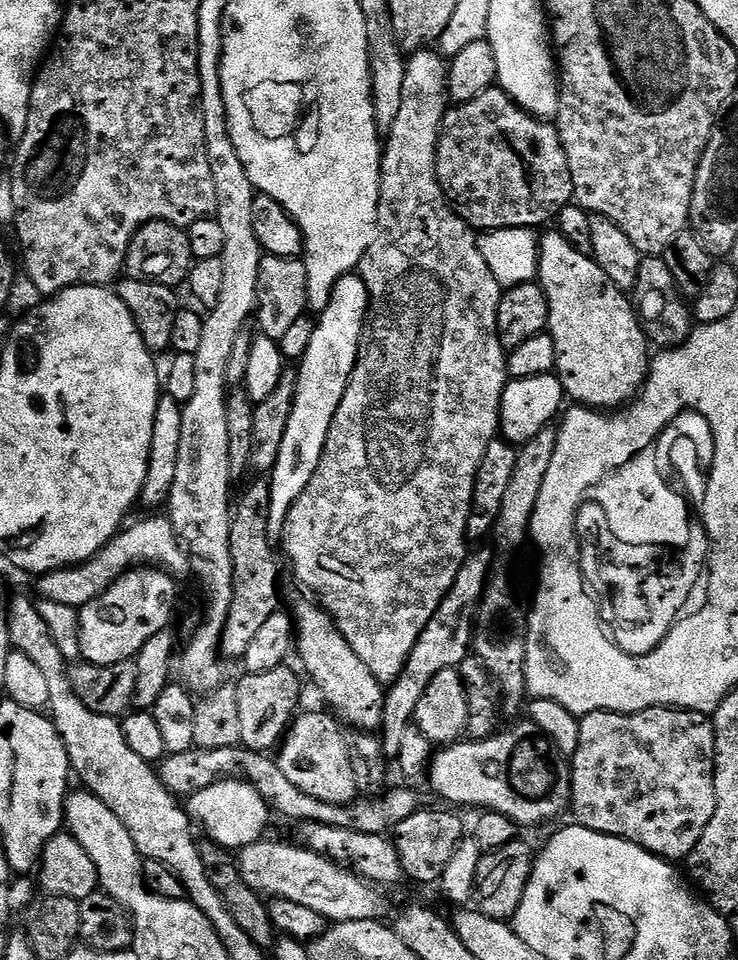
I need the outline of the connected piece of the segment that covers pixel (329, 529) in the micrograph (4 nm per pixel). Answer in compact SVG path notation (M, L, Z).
M421 50L411 53L404 65L406 79L402 82L402 106L394 126L387 129L386 143L380 157L380 205L376 219L376 234L372 245L360 259L358 275L364 280L368 291L368 318L364 321L364 334L360 337L360 353L356 356L356 365L352 377L348 379L348 388L344 391L342 402L332 419L332 425L318 462L318 470L310 478L306 490L294 502L284 520L284 552L296 571L296 576L314 593L315 599L323 604L324 609L336 621L338 630L350 642L354 654L370 666L370 674L378 678L381 684L392 684L402 672L418 634L426 630L426 622L434 618L434 610L446 598L458 570L464 564L466 547L464 540L468 536L468 515L472 509L474 482L478 466L482 466L482 454L486 446L497 439L501 431L500 403L503 400L504 388L507 387L508 362L506 350L498 334L498 306L502 295L502 285L494 278L486 258L480 253L480 241L477 233L452 209L444 196L442 186L436 173L436 147L440 141L440 130L444 126L444 113L450 107L448 98L448 64L445 57L436 50Z

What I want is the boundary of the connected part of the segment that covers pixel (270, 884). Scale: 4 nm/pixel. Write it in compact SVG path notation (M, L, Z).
M265 838L239 849L241 876L253 891L268 898L289 900L298 906L318 910L318 914L322 914L325 921L338 924L380 920L383 917L384 900L369 881L337 864L335 860L329 860L327 856L311 852L299 843L291 843L283 844L280 840Z

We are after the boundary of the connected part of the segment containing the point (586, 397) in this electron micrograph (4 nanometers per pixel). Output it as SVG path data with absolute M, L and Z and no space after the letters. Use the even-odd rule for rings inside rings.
M559 230L541 235L540 267L538 283L546 294L550 314L547 335L551 336L556 351L555 375L559 377L569 401L586 408L597 410L619 410L640 395L648 379L650 363L650 341L644 334L640 317L636 315L633 301L598 266L587 252L580 252Z

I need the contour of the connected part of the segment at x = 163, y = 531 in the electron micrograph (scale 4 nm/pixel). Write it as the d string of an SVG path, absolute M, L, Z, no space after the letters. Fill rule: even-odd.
M152 514L149 520L140 520L137 524L129 523L127 527L116 533L111 542L100 551L95 552L89 560L80 564L69 564L55 568L53 572L45 572L39 577L40 600L58 602L58 606L70 606L79 609L82 604L94 602L117 578L137 566L151 566L168 573L173 578L180 578L190 568L190 558L184 551L180 539L172 529L167 515ZM84 572L84 597L80 600L80 575Z

